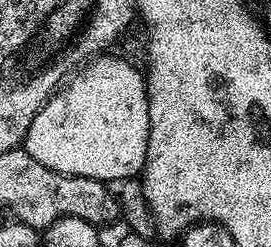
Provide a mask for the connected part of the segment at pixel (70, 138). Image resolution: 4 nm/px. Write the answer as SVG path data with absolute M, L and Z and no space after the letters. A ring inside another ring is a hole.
M100 55L84 64L75 78L56 89L33 119L27 132L25 148L37 163L45 163L58 173L88 177L108 183L134 178L142 170L147 158L147 86L142 72L126 65L119 57ZM127 117L131 117L131 137L135 142L127 145Z

